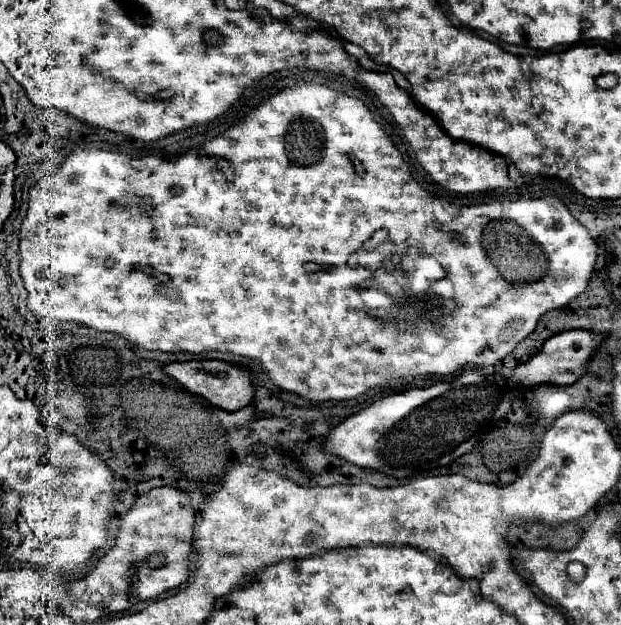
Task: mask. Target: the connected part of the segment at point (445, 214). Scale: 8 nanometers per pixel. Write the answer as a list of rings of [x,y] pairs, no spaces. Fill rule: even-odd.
[[[300,83],[300,85],[292,87],[292,89],[284,89],[284,91],[280,91],[280,93],[274,93],[268,101],[264,101],[262,105],[258,105],[256,109],[252,109],[252,111],[244,117],[244,121],[240,121],[238,125],[230,127],[230,129],[228,129],[226,133],[222,133],[220,137],[208,141],[206,147],[214,147],[214,151],[212,151],[212,153],[206,153],[206,155],[198,155],[198,157],[196,157],[196,153],[188,153],[188,155],[182,155],[182,157],[172,159],[172,161],[168,161],[168,159],[160,159],[160,157],[154,157],[154,155],[152,155],[152,157],[144,157],[144,159],[132,159],[132,157],[126,157],[124,153],[110,153],[110,151],[100,151],[100,149],[76,149],[76,151],[72,151],[72,153],[68,155],[68,159],[64,161],[64,165],[60,167],[58,173],[54,173],[54,175],[46,175],[42,181],[38,181],[38,183],[32,187],[32,191],[30,191],[30,209],[28,209],[28,215],[26,215],[26,219],[24,219],[24,223],[22,223],[22,229],[20,229],[20,257],[22,257],[20,275],[22,275],[22,279],[24,279],[24,287],[26,287],[26,291],[28,291],[28,309],[30,309],[34,315],[38,315],[38,317],[50,317],[50,319],[54,319],[54,321],[76,321],[76,323],[82,323],[82,325],[92,327],[92,329],[96,329],[96,331],[118,333],[120,337],[132,341],[134,345],[138,345],[138,347],[142,347],[142,349],[150,349],[150,351],[168,351],[168,353],[178,353],[178,351],[188,351],[188,353],[228,351],[228,353],[236,353],[236,355],[242,355],[242,357],[250,357],[250,359],[258,361],[258,363],[266,369],[268,377],[272,379],[272,383],[274,383],[276,387],[280,387],[280,389],[284,389],[284,391],[290,391],[290,393],[296,393],[296,395],[300,395],[300,397],[304,397],[304,399],[308,399],[308,401],[326,401],[326,399],[354,399],[354,397],[366,393],[370,387],[384,385],[384,383],[390,381],[390,379],[414,377],[414,373],[422,373],[422,375],[432,375],[432,373],[436,373],[436,375],[452,375],[458,371],[458,369],[464,369],[464,367],[484,367],[484,365],[494,365],[496,361],[502,361],[508,353],[512,353],[514,347],[534,331],[538,319],[540,319],[546,311],[552,311],[552,309],[564,307],[564,305],[570,303],[570,299],[574,299],[574,297],[578,297],[580,293],[584,293],[586,287],[588,287],[588,281],[590,281],[590,277],[592,277],[592,273],[594,273],[596,249],[598,249],[598,247],[596,247],[596,241],[590,237],[588,229],[586,229],[582,223],[578,223],[578,221],[570,215],[570,211],[564,207],[564,203],[562,203],[558,197],[528,199],[528,201],[524,201],[524,199],[518,199],[518,201],[508,201],[508,199],[504,199],[504,201],[495,200],[492,201],[492,203],[470,205],[470,207],[466,207],[466,205],[460,207],[460,205],[454,205],[454,203],[450,203],[450,201],[446,201],[446,199],[432,197],[428,191],[424,191],[424,189],[412,179],[412,175],[410,175],[410,171],[408,171],[404,159],[400,157],[398,149],[396,149],[394,143],[388,139],[388,135],[384,133],[384,129],[372,119],[368,107],[366,107],[360,99],[350,97],[350,95],[344,95],[344,93],[338,93],[338,91],[333,91],[325,85]],[[216,157],[222,157],[224,161],[230,163],[230,167],[232,167],[232,171],[234,171],[234,175],[236,175],[236,181],[232,181],[232,183],[226,181],[226,177],[224,177],[222,171],[218,169]],[[357,160],[362,163],[362,167],[354,166],[354,163],[356,163]],[[492,221],[494,221],[492,237],[484,237],[484,229],[486,229]],[[380,229],[387,229],[389,240],[379,244],[371,251],[364,250],[364,241],[368,241],[370,235]],[[488,257],[498,259],[498,265],[492,265],[492,261],[490,261]],[[346,263],[352,263],[350,267],[354,267],[354,279],[356,279],[358,283],[354,281],[354,289],[350,289],[350,297],[346,297],[346,301],[344,301],[344,295],[340,295],[342,301],[338,301],[338,289],[342,289],[342,281],[338,281],[338,273],[342,273],[342,269],[346,269]],[[536,267],[538,267],[538,271],[540,271],[542,283],[536,281],[536,283],[528,283],[528,285],[526,285],[526,283],[524,283],[524,285],[518,285],[518,273],[522,275],[520,279],[526,279],[526,275],[532,275],[532,271],[534,271]],[[504,271],[514,273],[514,277],[516,277],[516,279],[514,279],[514,285],[508,283],[508,279],[504,279],[504,277],[500,275],[500,273],[504,273]],[[550,293],[552,293],[552,309],[540,309],[540,299],[544,299],[544,297],[550,295]]]

